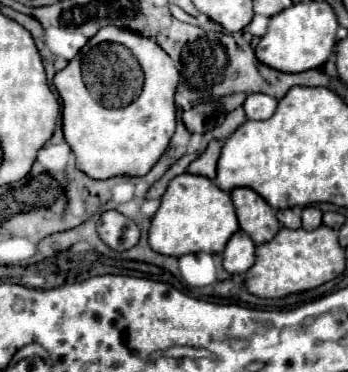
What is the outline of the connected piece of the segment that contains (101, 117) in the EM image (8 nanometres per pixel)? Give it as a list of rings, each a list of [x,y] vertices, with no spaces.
[[[103,27],[97,35],[93,35],[87,41],[83,51],[89,51],[91,47],[103,41],[121,43],[133,51],[145,73],[143,91],[139,99],[131,101],[125,107],[107,109],[99,105],[83,83],[81,53],[79,53],[53,79],[53,85],[63,99],[65,141],[69,143],[69,147],[77,157],[77,167],[91,179],[111,179],[123,175],[141,177],[147,175],[151,167],[157,163],[157,159],[165,153],[169,139],[175,132],[177,119],[174,95],[179,83],[179,71],[175,69],[171,57],[155,41],[117,27]]]

